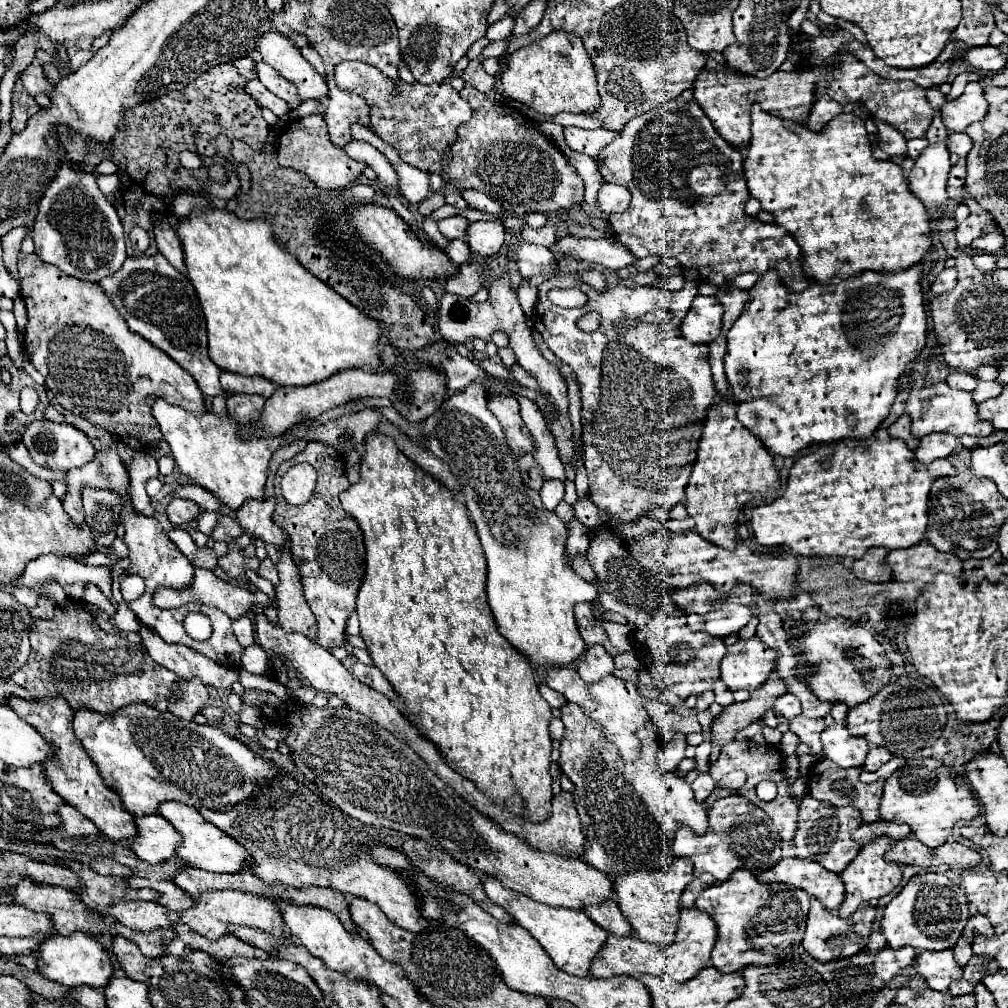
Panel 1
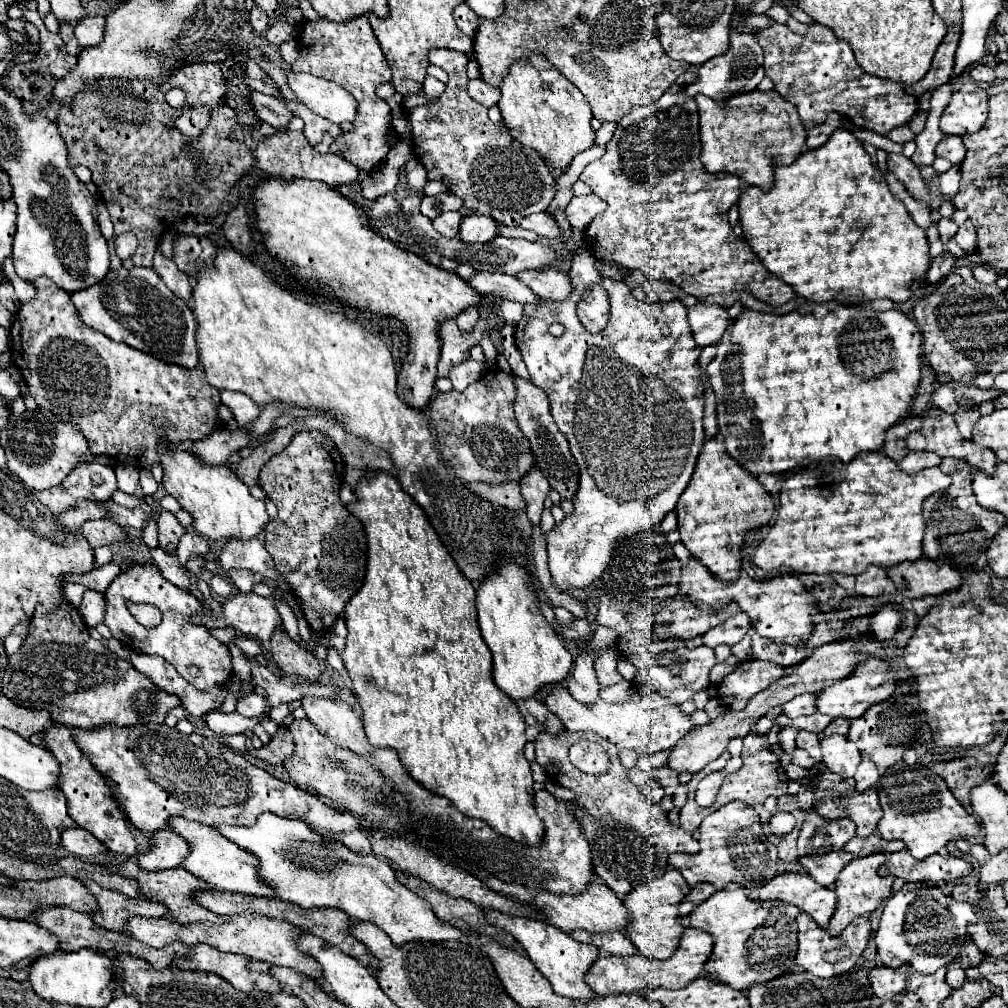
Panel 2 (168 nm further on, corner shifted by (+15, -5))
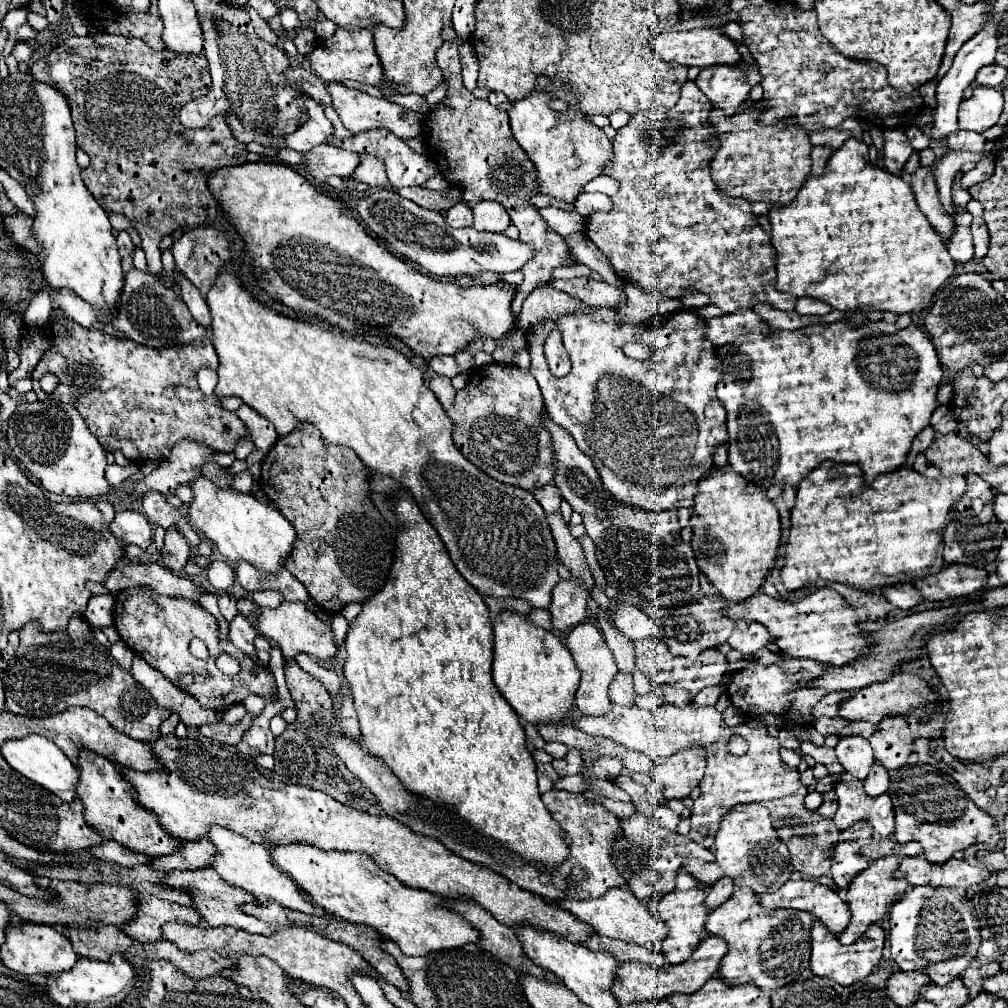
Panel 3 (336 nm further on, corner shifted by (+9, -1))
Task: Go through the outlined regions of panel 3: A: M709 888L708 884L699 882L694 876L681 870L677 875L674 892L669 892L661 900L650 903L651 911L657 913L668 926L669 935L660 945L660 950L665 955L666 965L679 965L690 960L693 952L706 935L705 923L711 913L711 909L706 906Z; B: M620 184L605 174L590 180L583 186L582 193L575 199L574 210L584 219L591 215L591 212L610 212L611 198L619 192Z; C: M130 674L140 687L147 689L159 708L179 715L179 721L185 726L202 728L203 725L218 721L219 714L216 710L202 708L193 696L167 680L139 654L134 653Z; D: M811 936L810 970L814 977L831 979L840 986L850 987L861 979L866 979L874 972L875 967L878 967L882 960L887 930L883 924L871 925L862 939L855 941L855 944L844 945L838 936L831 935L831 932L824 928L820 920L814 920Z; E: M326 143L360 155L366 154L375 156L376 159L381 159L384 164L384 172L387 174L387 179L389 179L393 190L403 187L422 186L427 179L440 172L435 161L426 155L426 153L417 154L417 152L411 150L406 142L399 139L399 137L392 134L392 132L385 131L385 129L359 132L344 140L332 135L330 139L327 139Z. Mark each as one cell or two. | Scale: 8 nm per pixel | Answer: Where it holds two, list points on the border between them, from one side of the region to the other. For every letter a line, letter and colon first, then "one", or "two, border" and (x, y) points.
A: one
B: two, border (582, 192), (600, 192), (611, 197)
C: one
D: one
E: one

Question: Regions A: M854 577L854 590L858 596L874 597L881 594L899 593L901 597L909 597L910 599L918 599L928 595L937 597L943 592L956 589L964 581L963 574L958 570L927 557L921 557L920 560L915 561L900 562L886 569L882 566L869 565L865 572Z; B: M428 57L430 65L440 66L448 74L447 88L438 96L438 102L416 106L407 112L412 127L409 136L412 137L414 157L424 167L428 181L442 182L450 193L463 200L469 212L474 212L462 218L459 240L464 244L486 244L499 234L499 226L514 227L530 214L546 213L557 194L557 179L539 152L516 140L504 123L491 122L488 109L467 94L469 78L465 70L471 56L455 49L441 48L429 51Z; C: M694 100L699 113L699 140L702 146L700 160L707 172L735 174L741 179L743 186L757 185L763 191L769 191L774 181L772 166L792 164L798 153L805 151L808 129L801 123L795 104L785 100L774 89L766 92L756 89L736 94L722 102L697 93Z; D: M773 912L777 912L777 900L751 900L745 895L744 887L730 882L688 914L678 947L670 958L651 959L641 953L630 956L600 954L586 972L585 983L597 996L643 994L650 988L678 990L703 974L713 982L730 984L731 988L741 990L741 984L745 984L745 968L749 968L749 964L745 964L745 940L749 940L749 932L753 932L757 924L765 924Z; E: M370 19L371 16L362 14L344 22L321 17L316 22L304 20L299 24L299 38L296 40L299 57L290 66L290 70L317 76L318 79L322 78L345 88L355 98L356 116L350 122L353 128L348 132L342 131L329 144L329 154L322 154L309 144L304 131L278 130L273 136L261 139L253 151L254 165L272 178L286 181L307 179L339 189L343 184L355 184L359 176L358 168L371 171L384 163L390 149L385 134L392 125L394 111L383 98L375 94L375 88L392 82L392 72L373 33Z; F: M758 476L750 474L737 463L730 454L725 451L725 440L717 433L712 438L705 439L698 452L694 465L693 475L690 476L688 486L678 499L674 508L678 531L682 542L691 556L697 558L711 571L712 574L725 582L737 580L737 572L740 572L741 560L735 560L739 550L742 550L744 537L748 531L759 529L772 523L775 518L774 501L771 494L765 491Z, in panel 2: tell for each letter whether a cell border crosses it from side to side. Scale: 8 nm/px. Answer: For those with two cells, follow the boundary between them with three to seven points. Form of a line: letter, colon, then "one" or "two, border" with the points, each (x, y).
A: two, border (886, 569), (885, 573), (892, 582), (896, 592)
B: two, border (473, 213), (490, 215), (499, 225)
C: one
D: two, border (686, 924), (706, 931), (712, 937), (712, 948), (702, 966), (703, 973)
E: two, border (329, 153), (340, 155), (358, 167)
F: one

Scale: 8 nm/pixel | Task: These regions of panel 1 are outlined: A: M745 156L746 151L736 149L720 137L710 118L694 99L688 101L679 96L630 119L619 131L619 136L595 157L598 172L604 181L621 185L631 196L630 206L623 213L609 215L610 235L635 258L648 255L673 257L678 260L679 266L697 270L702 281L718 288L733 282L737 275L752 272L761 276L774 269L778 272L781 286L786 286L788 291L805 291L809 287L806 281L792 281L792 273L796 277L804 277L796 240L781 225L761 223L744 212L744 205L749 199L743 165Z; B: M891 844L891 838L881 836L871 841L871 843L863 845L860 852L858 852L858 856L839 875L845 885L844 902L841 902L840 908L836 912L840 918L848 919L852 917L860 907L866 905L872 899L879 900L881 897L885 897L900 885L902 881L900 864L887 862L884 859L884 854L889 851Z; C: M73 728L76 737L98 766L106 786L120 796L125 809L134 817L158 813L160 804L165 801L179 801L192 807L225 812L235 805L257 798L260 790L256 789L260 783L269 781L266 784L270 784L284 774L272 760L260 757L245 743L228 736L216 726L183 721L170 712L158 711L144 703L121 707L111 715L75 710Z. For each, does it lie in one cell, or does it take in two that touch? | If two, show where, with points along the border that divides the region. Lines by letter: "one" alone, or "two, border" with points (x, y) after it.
A: one
B: one
C: one

